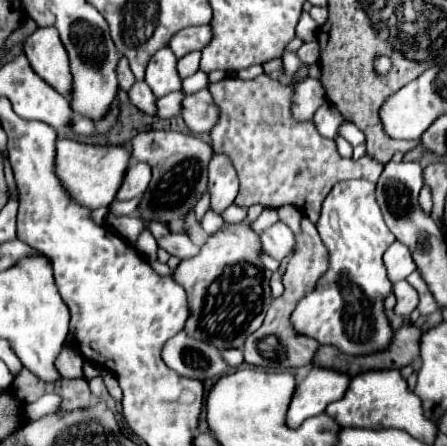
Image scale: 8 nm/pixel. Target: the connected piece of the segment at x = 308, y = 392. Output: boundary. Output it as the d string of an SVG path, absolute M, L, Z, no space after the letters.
M314 365L294 391L288 409L288 427L302 425L304 419L320 415L328 407L328 403L342 399L348 383L350 377L346 373Z

